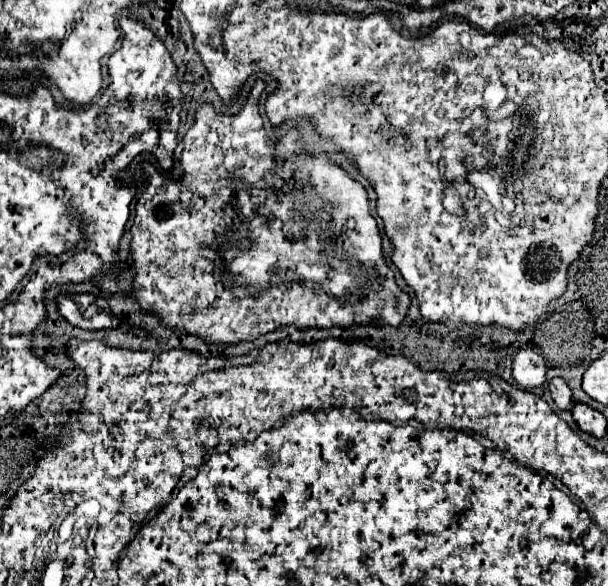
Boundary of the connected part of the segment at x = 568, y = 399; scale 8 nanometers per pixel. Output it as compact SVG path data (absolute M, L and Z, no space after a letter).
M554 378L550 382L550 392L552 392L552 400L558 406L558 410L568 410L572 404L572 392L568 388L568 384L562 378Z

